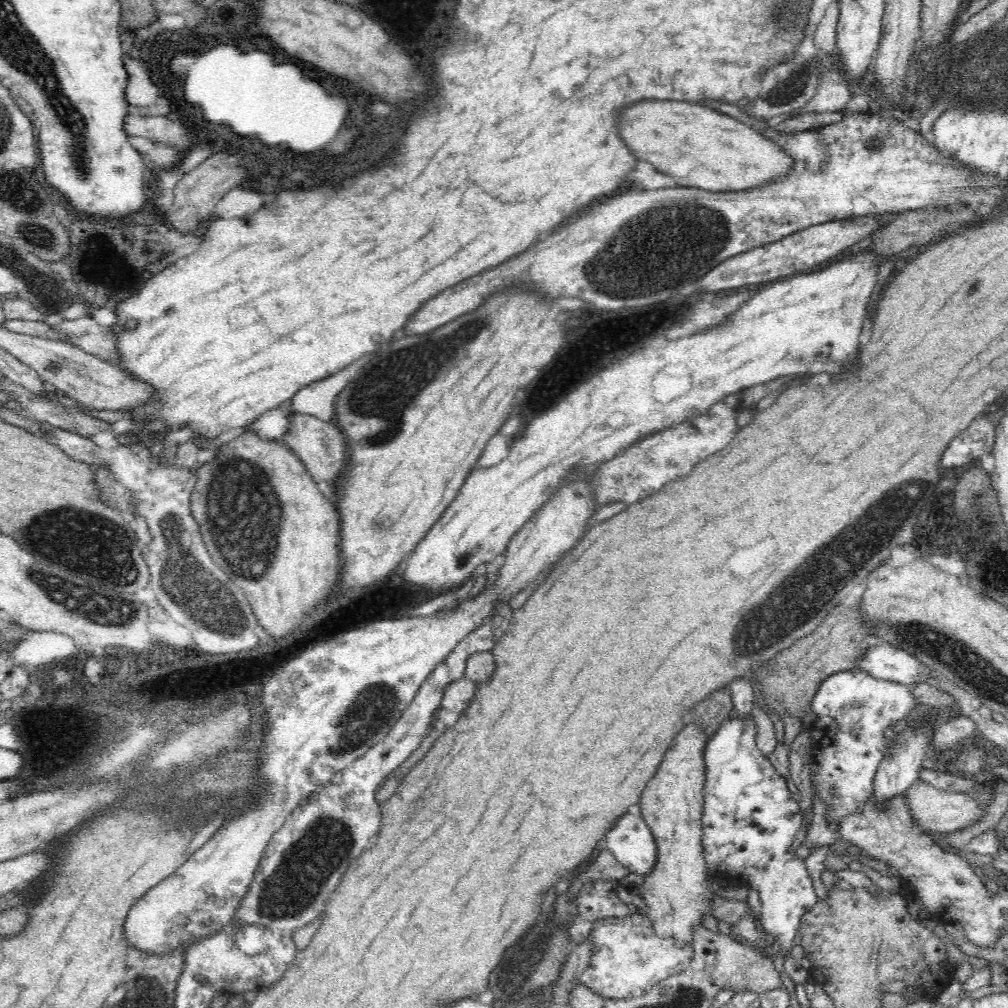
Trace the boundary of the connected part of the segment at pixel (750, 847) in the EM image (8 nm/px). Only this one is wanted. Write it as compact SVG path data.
M753 715L748 716L746 720L742 718L726 718L724 722L715 730L714 734L707 740L705 744L704 754L704 765L705 765L705 786L704 786L704 806L702 813L702 844L703 844L703 855L706 861L707 873L712 875L725 876L722 878L731 884L744 884L749 887L753 887L758 892L760 901L762 902L761 908L761 924L766 929L769 934L775 935L775 938L779 940L781 946L780 956L787 956L786 961L780 961L779 965L782 973L791 983L791 985L797 985L802 983L807 983L809 970L797 967L798 962L791 957L788 952L790 948L796 947L794 941L794 936L800 928L802 922L802 916L806 916L808 912L816 903L820 900L816 895L816 890L814 889L814 880L810 877L810 872L804 863L804 859L800 859L797 856L796 851L790 850L798 838L798 829L802 828L802 813L800 806L797 801L792 798L792 793L788 789L787 781L777 773L774 766L768 761L768 758L762 751L756 746L756 722Z

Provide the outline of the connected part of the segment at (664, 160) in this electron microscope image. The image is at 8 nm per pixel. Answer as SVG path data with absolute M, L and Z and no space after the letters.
M638 100L620 112L618 134L638 161L646 160L666 176L676 179L680 186L692 186L710 192L740 192L762 188L786 176L794 168L794 160L768 140L760 130L706 106L674 100Z

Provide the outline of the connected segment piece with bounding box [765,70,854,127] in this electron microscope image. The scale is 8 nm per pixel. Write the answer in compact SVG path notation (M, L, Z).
M826 70L824 76L820 76L820 86L814 98L810 98L808 104L804 103L802 108L792 110L780 116L768 118L765 122L768 126L774 127L782 121L791 117L797 117L811 112L842 112L851 98L854 87L847 81L834 82L829 76L829 70Z

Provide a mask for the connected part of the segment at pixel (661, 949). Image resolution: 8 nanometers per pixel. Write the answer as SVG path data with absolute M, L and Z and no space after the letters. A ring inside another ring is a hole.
M632 910L632 916L628 918L604 918L591 930L591 960L584 969L580 980L589 986L595 993L606 1000L622 1000L638 998L648 992L650 988L661 983L668 977L676 976L684 972L693 958L693 945L688 943L676 943L674 939L661 939L654 933L651 921L642 914Z

